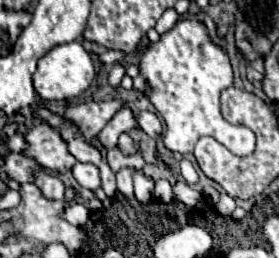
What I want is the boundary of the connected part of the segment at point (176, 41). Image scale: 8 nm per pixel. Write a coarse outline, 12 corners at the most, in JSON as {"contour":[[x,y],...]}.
{"contour":[[180,19],[140,59],[134,91],[166,123],[164,147],[186,155],[212,135],[250,155],[250,129],[226,123],[224,47]]}

